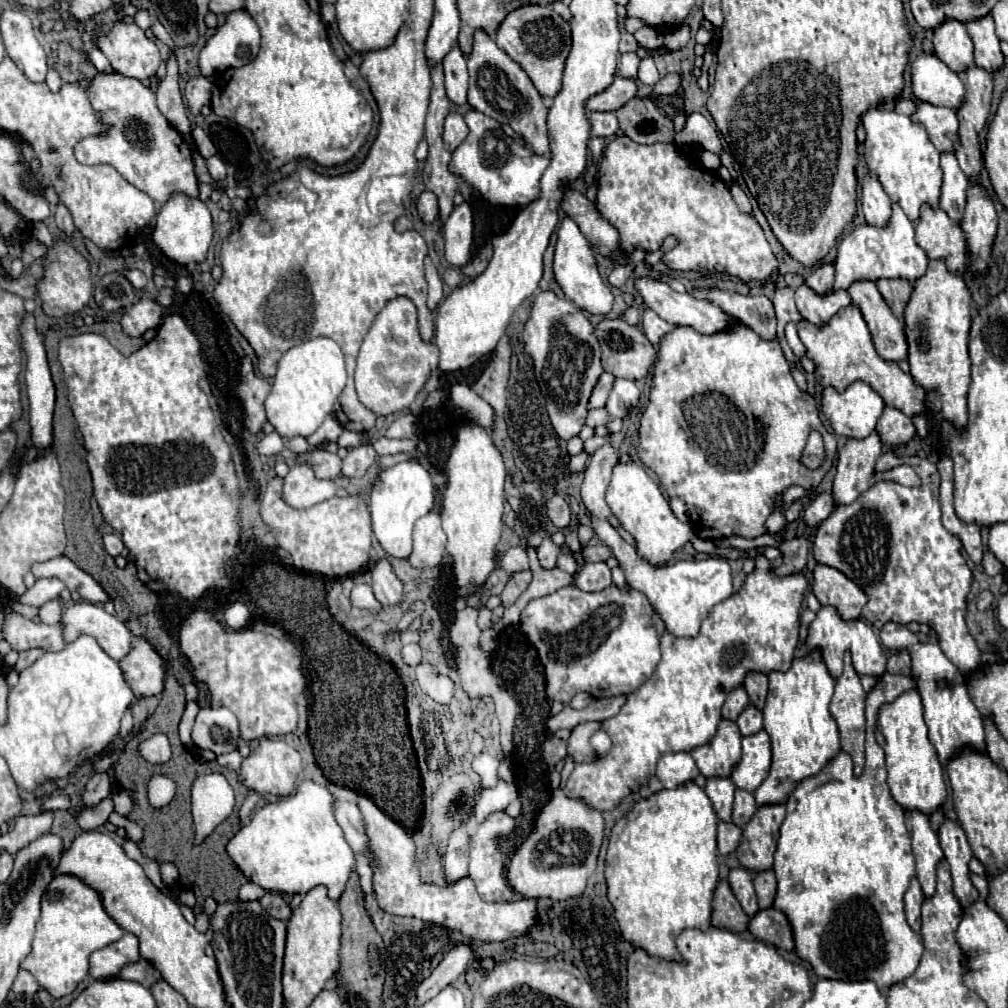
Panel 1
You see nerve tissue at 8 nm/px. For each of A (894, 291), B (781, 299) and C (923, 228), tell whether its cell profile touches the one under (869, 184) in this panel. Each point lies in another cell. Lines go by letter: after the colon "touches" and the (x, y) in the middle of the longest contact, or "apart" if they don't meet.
A: apart
B: apart
C: apart

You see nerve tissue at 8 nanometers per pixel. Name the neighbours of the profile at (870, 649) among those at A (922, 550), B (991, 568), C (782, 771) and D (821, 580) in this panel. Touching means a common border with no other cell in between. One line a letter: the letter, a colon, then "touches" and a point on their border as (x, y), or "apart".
A: touches (870, 624)
B: apart
C: touches (823, 663)
D: touches (839, 614)

